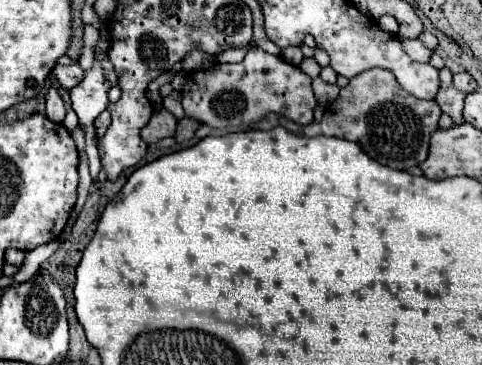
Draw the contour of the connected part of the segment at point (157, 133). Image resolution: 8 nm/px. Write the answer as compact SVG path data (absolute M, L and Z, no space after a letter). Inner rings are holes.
M158 109L152 119L148 121L148 125L142 129L142 139L150 145L150 143L156 143L164 137L172 137L176 131L176 119L174 115L170 115L166 109Z

